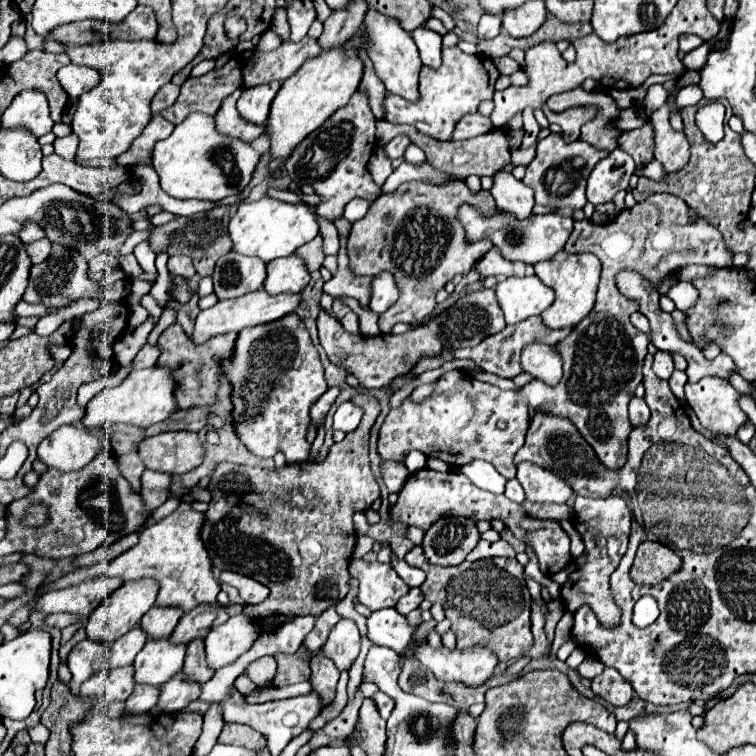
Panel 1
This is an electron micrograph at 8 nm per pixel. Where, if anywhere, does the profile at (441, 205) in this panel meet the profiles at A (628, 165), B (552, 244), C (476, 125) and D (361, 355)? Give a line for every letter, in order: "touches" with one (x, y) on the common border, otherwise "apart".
A: apart
B: touches (465, 229)
C: apart
D: touches (422, 322)

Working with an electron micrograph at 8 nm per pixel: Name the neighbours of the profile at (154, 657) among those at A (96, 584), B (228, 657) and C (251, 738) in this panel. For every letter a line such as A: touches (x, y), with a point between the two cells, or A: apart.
A: apart
B: apart
C: apart

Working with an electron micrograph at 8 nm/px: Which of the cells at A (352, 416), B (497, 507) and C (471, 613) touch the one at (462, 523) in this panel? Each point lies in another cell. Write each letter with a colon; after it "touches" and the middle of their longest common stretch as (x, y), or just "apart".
A: apart
B: touches (451, 515)
C: touches (438, 564)

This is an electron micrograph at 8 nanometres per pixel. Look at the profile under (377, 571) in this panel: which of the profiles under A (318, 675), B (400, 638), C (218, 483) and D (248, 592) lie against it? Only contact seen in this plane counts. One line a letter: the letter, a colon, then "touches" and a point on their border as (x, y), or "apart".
A: apart
B: touches (383, 608)
C: touches (347, 568)
D: apart

